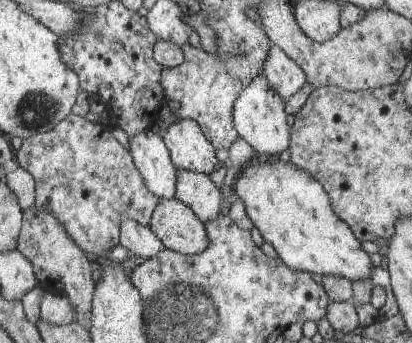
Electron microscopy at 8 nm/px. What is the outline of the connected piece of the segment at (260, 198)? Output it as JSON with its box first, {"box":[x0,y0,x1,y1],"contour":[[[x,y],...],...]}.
{"box":[233,156,375,284],"contour":[[[255,156],[244,165],[233,188],[263,240],[273,246],[292,270],[320,274],[323,278],[342,276],[352,284],[370,278],[375,268],[372,256],[362,248],[350,226],[334,212],[328,192],[308,170],[290,161],[265,162]]]}

